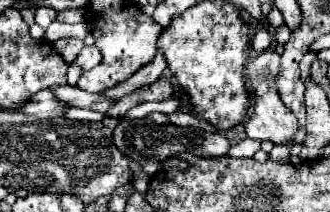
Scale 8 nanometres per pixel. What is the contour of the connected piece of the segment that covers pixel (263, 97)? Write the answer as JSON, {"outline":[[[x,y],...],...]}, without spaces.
{"outline":[[[261,53],[247,65],[247,81],[255,89],[255,107],[253,107],[253,115],[251,115],[249,123],[245,125],[245,133],[247,133],[249,139],[271,141],[273,145],[285,145],[285,143],[293,141],[299,127],[295,127],[293,113],[279,111],[279,97],[277,97],[277,89],[275,89],[277,67],[279,67],[277,61],[279,59],[273,59],[271,55],[273,53]]]}

